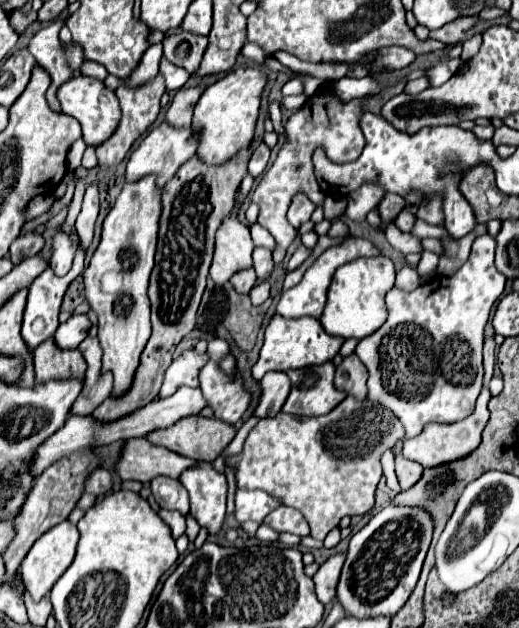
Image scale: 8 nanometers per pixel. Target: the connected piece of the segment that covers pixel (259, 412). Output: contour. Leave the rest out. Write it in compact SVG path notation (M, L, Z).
M269 372L261 380L261 388L263 388L263 396L255 410L255 416L259 418L275 416L285 404L285 398L289 396L289 390L291 390L289 376L285 372Z

